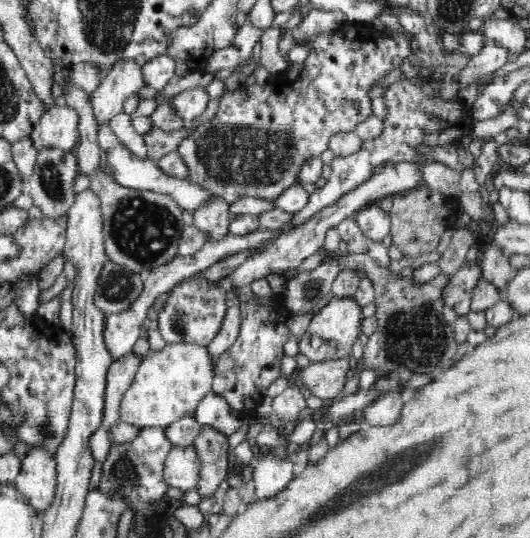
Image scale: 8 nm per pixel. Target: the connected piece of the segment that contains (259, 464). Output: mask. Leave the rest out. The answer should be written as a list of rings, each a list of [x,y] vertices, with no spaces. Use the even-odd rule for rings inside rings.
[[[247,441],[236,446],[234,452],[239,462],[253,468],[255,493],[259,500],[276,498],[294,480],[294,464],[288,457],[280,458],[272,453],[256,455]]]

